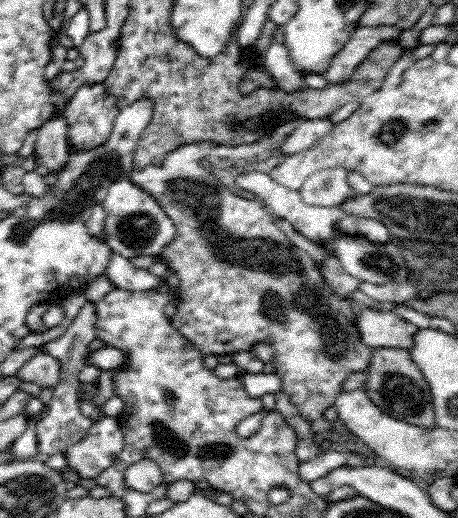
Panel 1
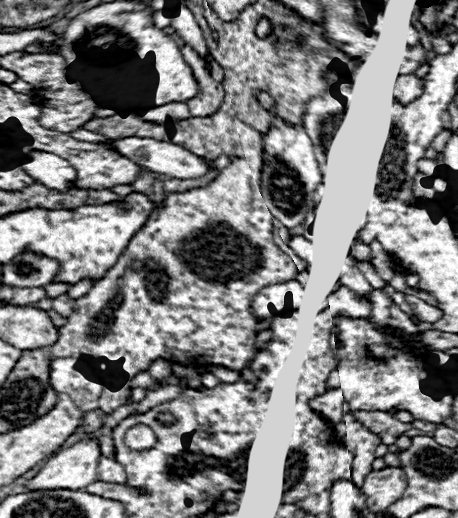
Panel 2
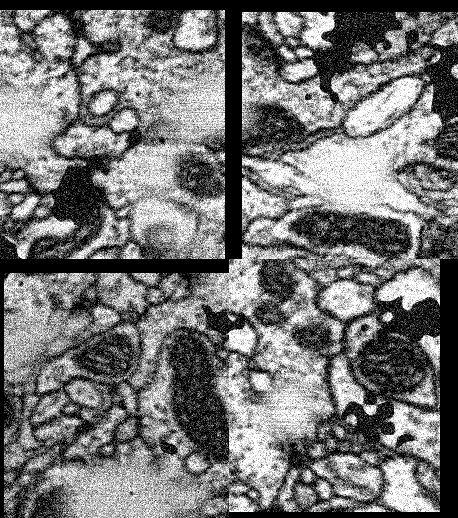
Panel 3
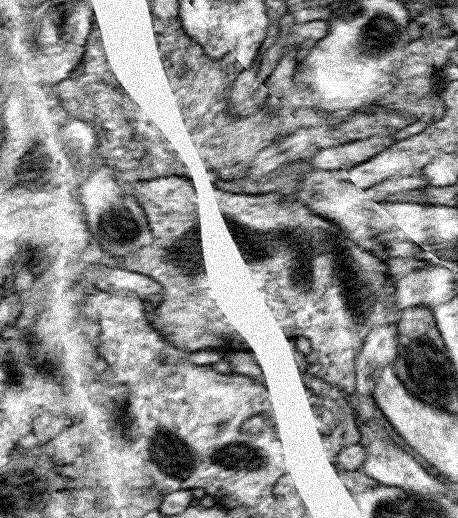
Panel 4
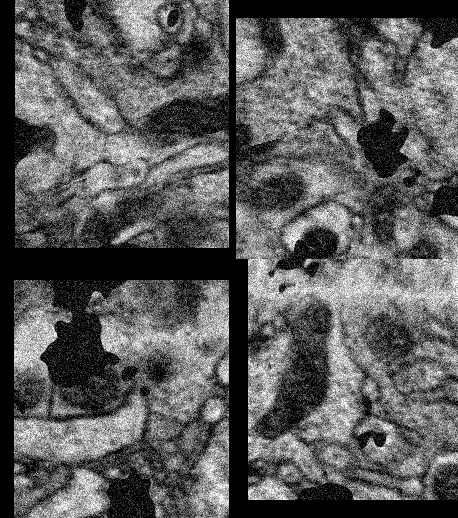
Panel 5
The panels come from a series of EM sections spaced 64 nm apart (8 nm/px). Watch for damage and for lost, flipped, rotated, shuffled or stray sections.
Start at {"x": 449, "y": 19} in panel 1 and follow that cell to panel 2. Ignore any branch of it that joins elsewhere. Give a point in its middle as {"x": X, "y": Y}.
{"x": 67, "y": 110}

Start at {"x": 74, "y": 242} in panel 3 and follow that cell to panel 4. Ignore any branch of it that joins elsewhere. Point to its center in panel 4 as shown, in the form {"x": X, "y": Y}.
{"x": 0, "y": 230}

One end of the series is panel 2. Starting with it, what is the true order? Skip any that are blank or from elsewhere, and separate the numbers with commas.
2, 4, 1, 5, 3

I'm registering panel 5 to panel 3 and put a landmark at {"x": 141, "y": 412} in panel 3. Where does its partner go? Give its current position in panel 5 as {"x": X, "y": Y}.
{"x": 364, "y": 389}

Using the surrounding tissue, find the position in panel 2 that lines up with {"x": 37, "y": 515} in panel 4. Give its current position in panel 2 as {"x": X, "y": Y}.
{"x": 407, "y": 486}

